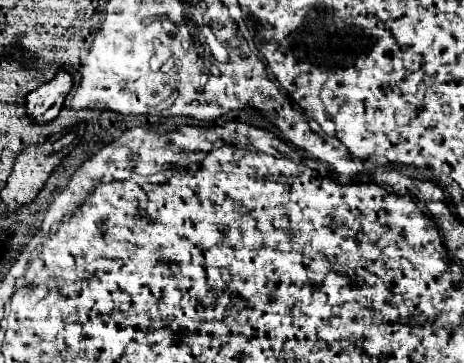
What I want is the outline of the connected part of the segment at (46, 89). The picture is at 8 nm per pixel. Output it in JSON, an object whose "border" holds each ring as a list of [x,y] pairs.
{"border":[[[60,69],[52,81],[46,81],[36,91],[26,95],[28,115],[38,123],[52,121],[60,113],[64,99],[72,87],[74,87],[74,75],[68,73],[66,69]]]}

